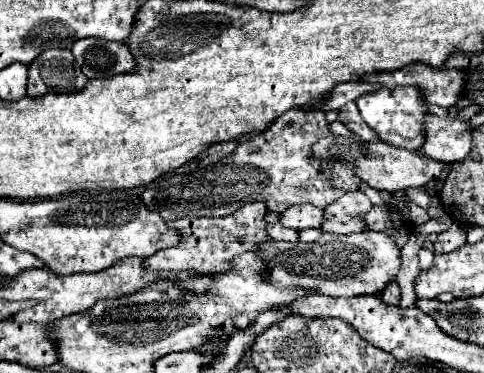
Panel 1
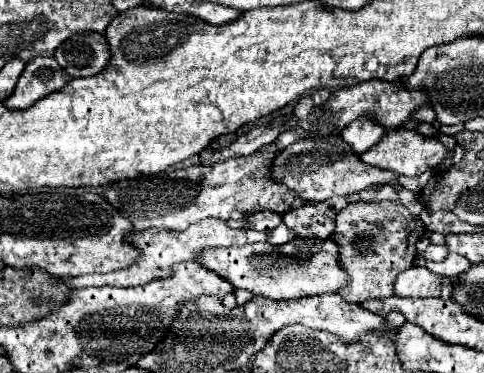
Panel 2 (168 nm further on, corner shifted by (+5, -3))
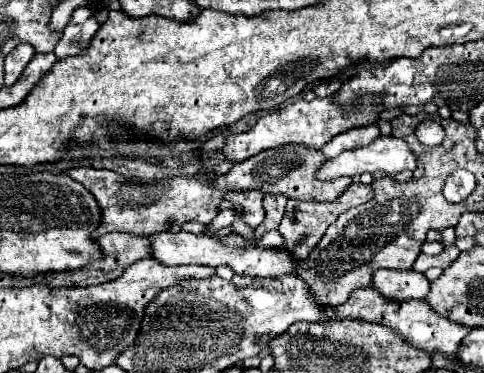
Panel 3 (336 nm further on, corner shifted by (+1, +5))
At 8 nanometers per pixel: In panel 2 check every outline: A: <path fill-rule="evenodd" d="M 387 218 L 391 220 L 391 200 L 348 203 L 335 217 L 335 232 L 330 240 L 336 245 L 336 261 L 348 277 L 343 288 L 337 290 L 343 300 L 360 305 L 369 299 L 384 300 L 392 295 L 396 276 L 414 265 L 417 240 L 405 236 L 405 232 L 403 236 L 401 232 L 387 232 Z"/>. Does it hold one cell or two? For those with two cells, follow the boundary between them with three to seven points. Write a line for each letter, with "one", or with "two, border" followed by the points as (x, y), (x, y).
A: one

